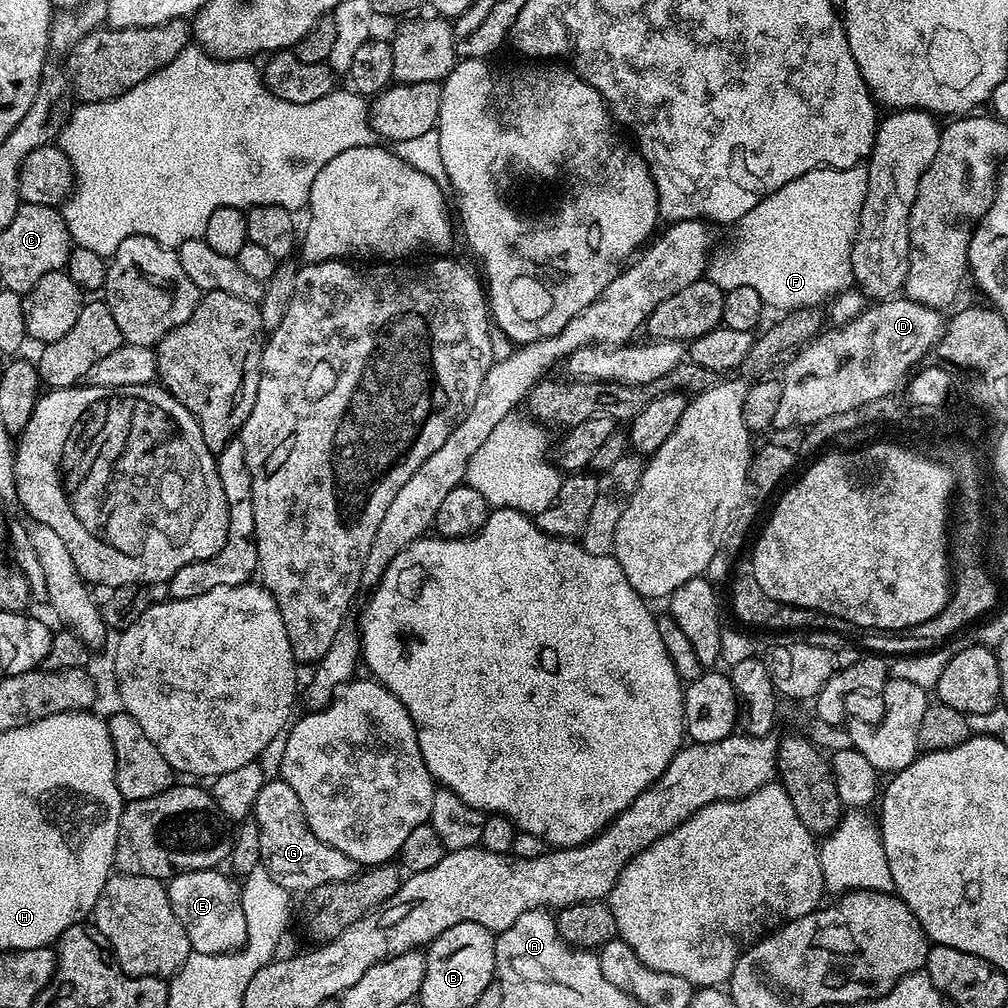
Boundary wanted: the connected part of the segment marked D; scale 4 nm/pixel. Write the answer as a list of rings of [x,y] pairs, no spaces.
[[[893,298],[865,307],[861,316],[845,324],[829,327],[829,332],[821,331],[787,361],[788,369],[780,380],[782,402],[778,406],[775,427],[803,429],[830,415],[845,413],[871,399],[895,393],[896,387],[900,383],[903,385],[909,373],[921,363],[919,360],[931,348],[933,351],[939,345],[946,323],[945,317],[940,316],[943,316],[941,309],[922,306],[907,298]]]

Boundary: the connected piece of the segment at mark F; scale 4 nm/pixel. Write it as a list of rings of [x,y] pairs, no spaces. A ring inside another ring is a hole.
[[[867,163],[855,164],[849,168],[815,168],[806,174],[802,174],[802,178],[794,178],[794,182],[786,182],[786,186],[782,186],[778,190],[769,192],[766,196],[761,196],[759,202],[749,208],[745,216],[741,216],[735,225],[736,237],[732,240],[729,248],[724,248],[720,253],[717,251],[715,255],[708,261],[707,279],[714,282],[714,286],[718,286],[723,292],[730,290],[738,290],[738,286],[750,286],[755,292],[761,296],[762,302],[769,308],[781,308],[781,313],[787,314],[797,308],[815,308],[822,304],[822,300],[827,301],[838,292],[851,289],[854,281],[852,279],[852,247],[856,241],[856,231],[858,230],[858,222],[862,214],[862,202],[866,202],[866,182],[868,181],[868,165]]]

